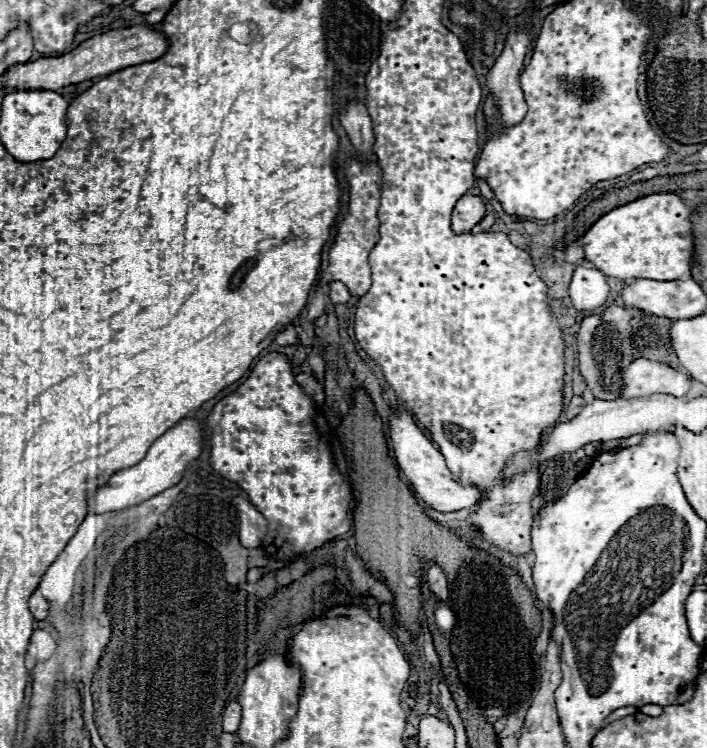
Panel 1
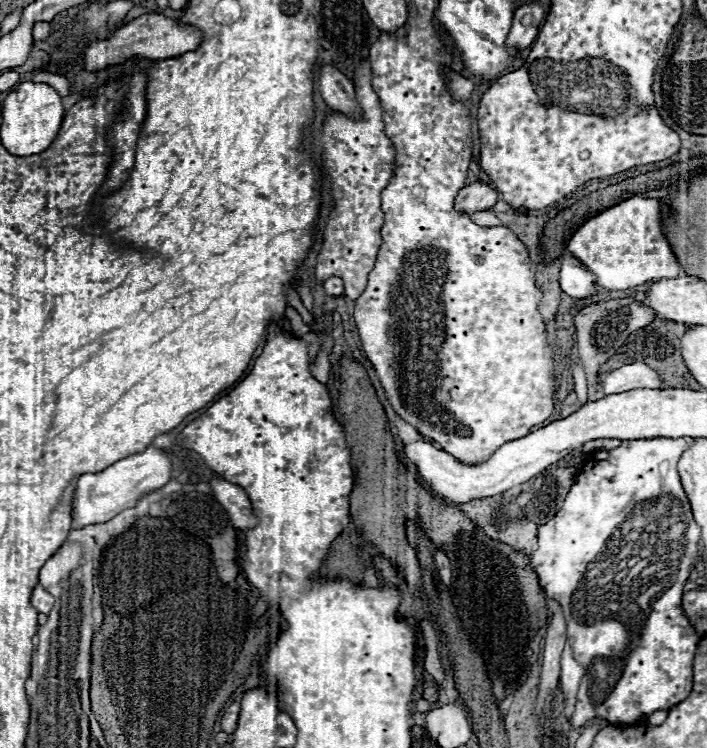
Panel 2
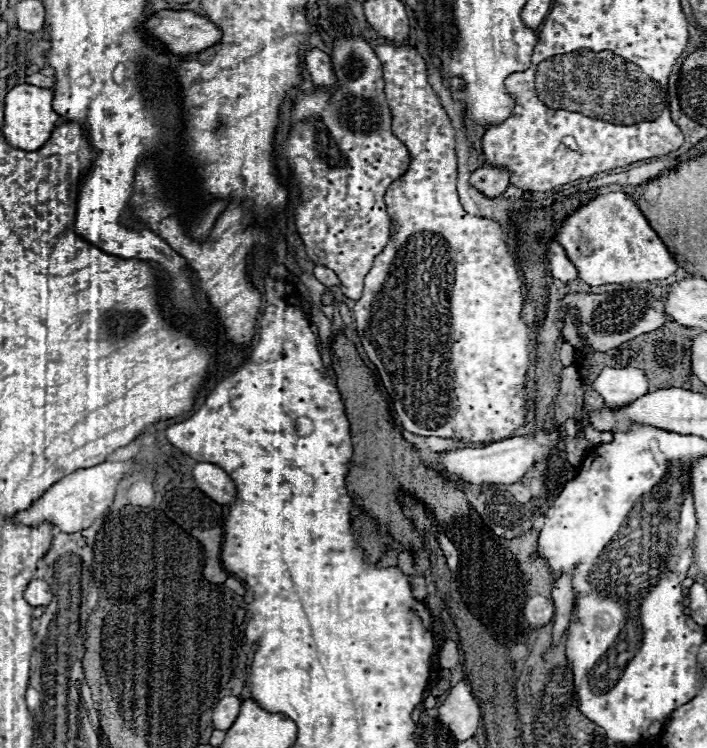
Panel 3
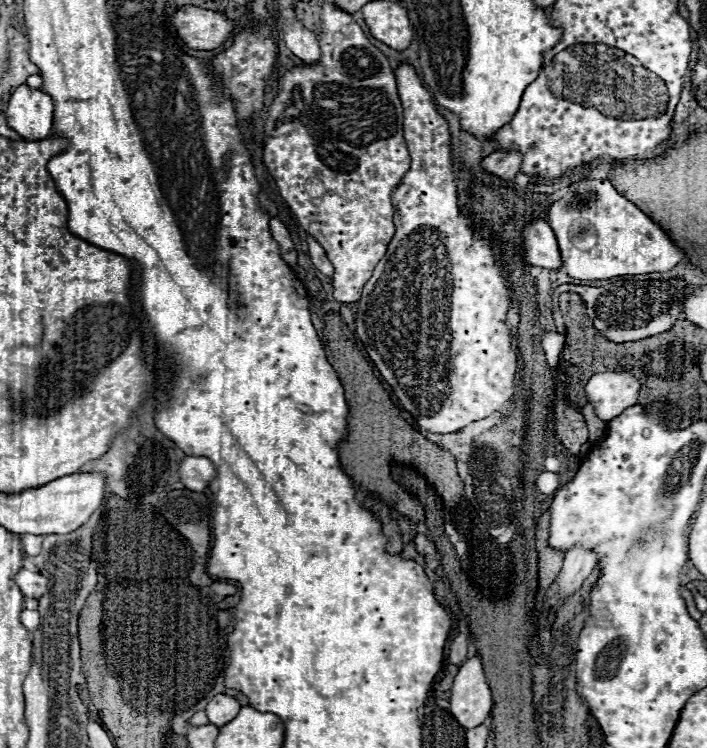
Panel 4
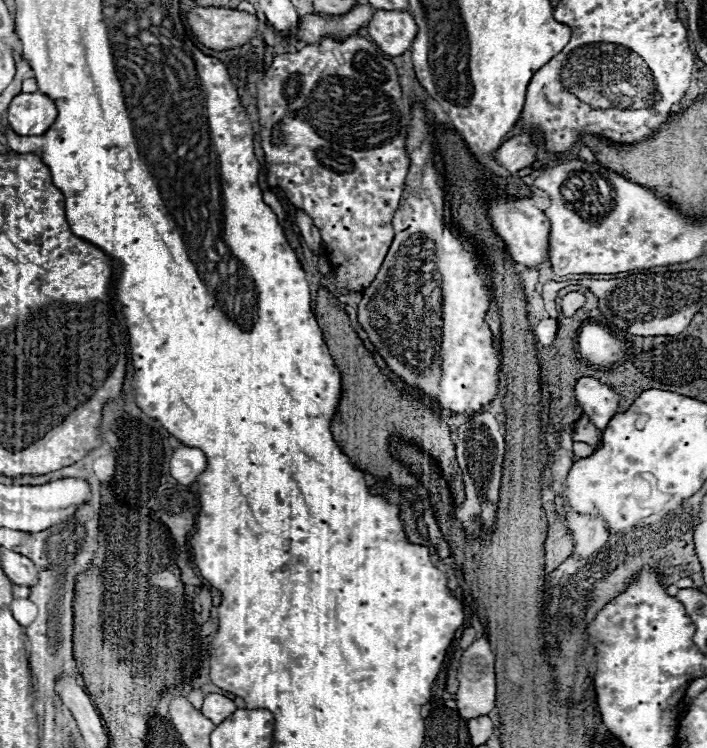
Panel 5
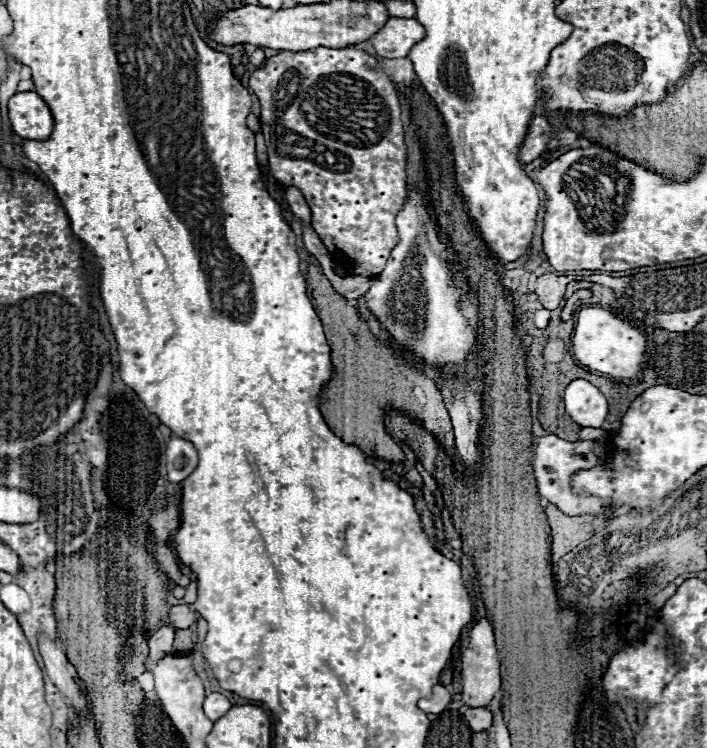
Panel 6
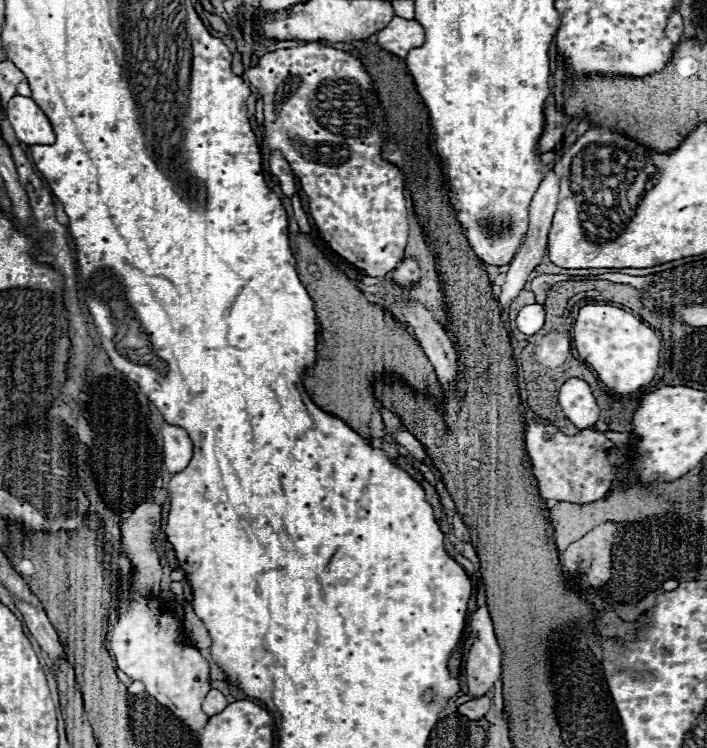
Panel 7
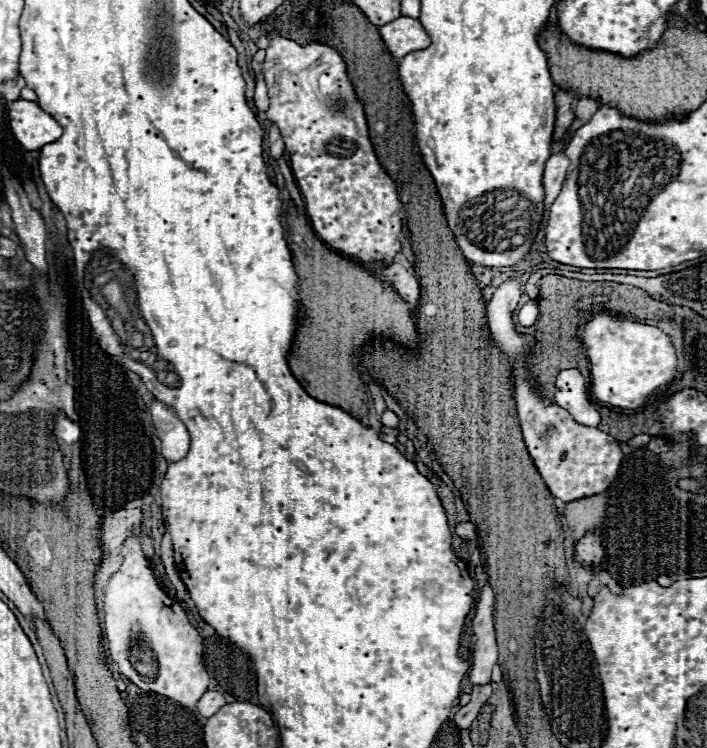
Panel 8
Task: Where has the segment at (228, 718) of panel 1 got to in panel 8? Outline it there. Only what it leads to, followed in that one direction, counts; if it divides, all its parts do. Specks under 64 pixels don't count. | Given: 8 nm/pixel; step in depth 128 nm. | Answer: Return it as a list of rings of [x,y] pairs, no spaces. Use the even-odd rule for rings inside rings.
[[[210,690],[210,692],[206,692],[206,694],[198,700],[198,712],[200,712],[204,718],[210,718],[210,716],[216,714],[224,704],[226,704],[224,696],[222,696],[220,692],[216,692],[216,690]]]

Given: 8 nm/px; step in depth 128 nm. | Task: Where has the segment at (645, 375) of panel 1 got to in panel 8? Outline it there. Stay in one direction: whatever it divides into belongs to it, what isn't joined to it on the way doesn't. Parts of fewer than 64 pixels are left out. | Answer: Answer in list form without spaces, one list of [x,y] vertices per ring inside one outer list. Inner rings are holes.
[[[562,370],[558,374],[554,400],[558,400],[558,406],[568,410],[578,424],[582,426],[600,424],[600,414],[590,400],[588,382],[578,370]]]

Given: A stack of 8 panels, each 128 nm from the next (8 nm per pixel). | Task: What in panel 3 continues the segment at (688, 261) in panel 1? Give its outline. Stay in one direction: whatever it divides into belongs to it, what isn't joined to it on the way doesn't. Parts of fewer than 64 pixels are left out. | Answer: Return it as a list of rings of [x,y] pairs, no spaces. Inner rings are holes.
[[[608,192],[590,200],[564,222],[556,238],[578,268],[580,280],[590,286],[668,278],[678,268],[676,260],[650,228],[638,204],[624,192]]]

